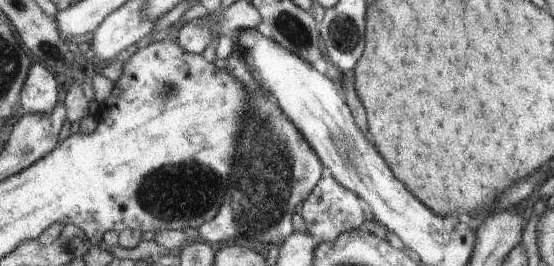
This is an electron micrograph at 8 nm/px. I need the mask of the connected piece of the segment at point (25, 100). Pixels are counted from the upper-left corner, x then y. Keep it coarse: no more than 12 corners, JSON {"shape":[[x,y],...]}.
{"shape":[[32,64],[20,107],[25,114],[51,113],[59,101],[56,81]]}

